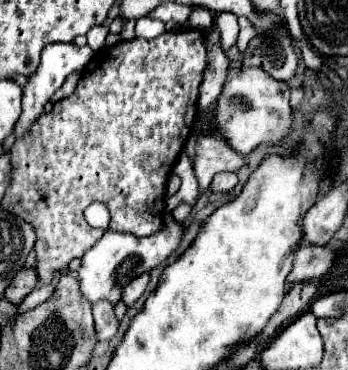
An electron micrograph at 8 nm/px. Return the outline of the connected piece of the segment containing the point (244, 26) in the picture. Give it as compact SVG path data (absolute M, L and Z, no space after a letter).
M244 16L238 17L239 34L236 45L241 54L243 54L248 43L255 37L257 31L255 27Z

